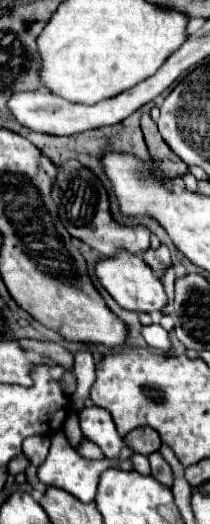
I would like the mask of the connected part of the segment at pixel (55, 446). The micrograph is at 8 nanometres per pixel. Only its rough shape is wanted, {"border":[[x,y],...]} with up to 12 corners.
{"border":[[62,431],[38,467],[44,485],[82,503],[96,497],[100,473],[133,453],[124,445],[115,460],[84,459]]}

